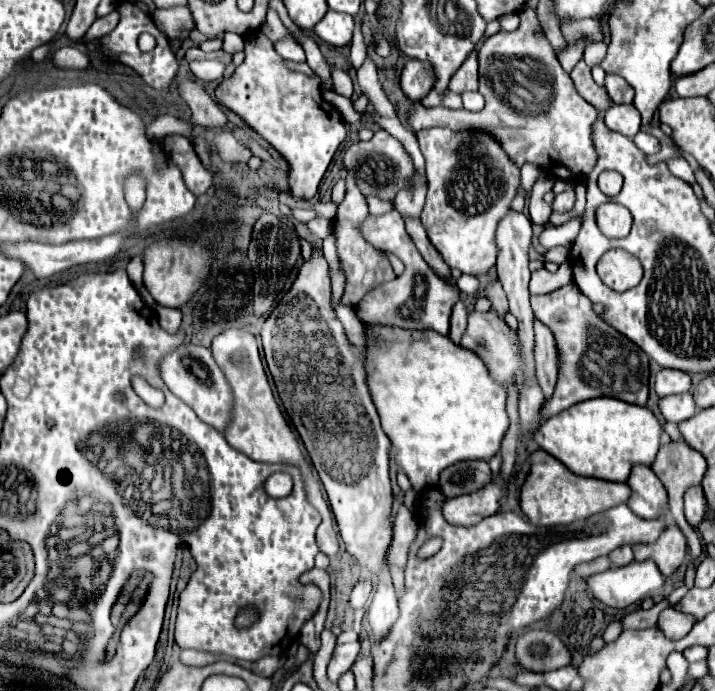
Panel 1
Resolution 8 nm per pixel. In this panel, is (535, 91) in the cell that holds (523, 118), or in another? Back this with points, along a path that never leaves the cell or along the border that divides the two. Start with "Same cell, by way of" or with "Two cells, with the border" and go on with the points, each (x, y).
Same cell, by way of (534, 107)

